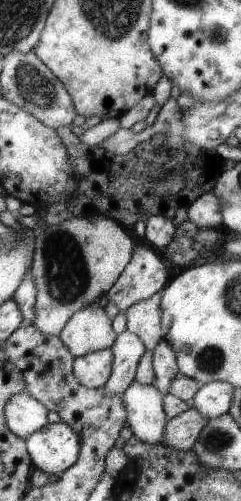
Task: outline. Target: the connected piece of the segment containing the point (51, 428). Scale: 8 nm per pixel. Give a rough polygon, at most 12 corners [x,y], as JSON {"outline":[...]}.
{"outline":[[67,422],[26,440],[35,469],[60,477],[80,458]]}

